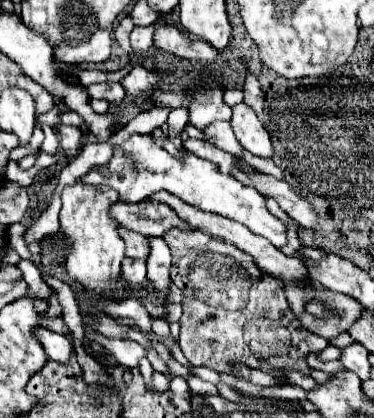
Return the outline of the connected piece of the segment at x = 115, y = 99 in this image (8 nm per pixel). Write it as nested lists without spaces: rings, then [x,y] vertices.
[[[99,82],[99,84],[91,84],[87,90],[89,90],[91,98],[107,100],[113,106],[121,106],[123,98],[125,98],[125,90],[119,82]]]

